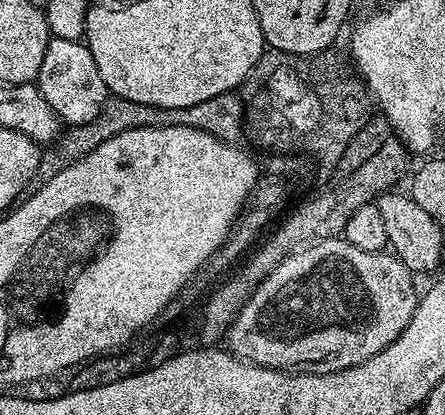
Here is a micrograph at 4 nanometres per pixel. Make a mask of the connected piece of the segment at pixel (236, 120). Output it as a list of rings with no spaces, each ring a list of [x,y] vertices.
[[[235,91],[214,94],[214,98],[206,98],[206,102],[198,102],[198,106],[189,108],[159,108],[146,106],[146,102],[130,102],[121,96],[109,95],[108,100],[98,110],[98,118],[94,122],[74,124],[65,127],[55,141],[40,153],[40,161],[35,176],[30,178],[27,186],[29,193],[37,192],[43,184],[50,182],[54,174],[62,174],[66,166],[70,166],[78,158],[82,158],[94,146],[106,142],[106,138],[114,138],[114,134],[122,134],[122,130],[134,130],[138,126],[190,126],[203,132],[214,134],[225,142],[235,141],[235,136],[242,132],[242,100]]]

